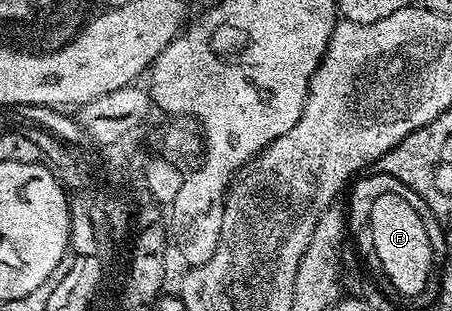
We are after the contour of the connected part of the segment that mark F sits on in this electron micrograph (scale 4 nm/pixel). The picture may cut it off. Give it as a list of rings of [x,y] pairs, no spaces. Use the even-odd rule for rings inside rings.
[[[384,193],[376,197],[370,206],[372,245],[376,245],[376,257],[380,257],[381,274],[402,295],[418,295],[430,283],[434,271],[436,244],[428,237],[424,221],[407,196]]]

